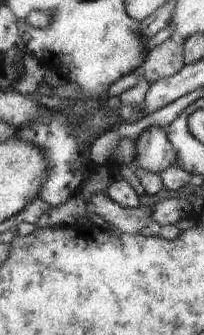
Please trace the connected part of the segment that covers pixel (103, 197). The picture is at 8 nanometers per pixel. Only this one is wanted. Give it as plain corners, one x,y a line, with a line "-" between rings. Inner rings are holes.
104,193
91,195
86,205
90,212
100,215
104,221
110,223
110,228
118,233
138,234
142,227
153,221
153,206
125,208

